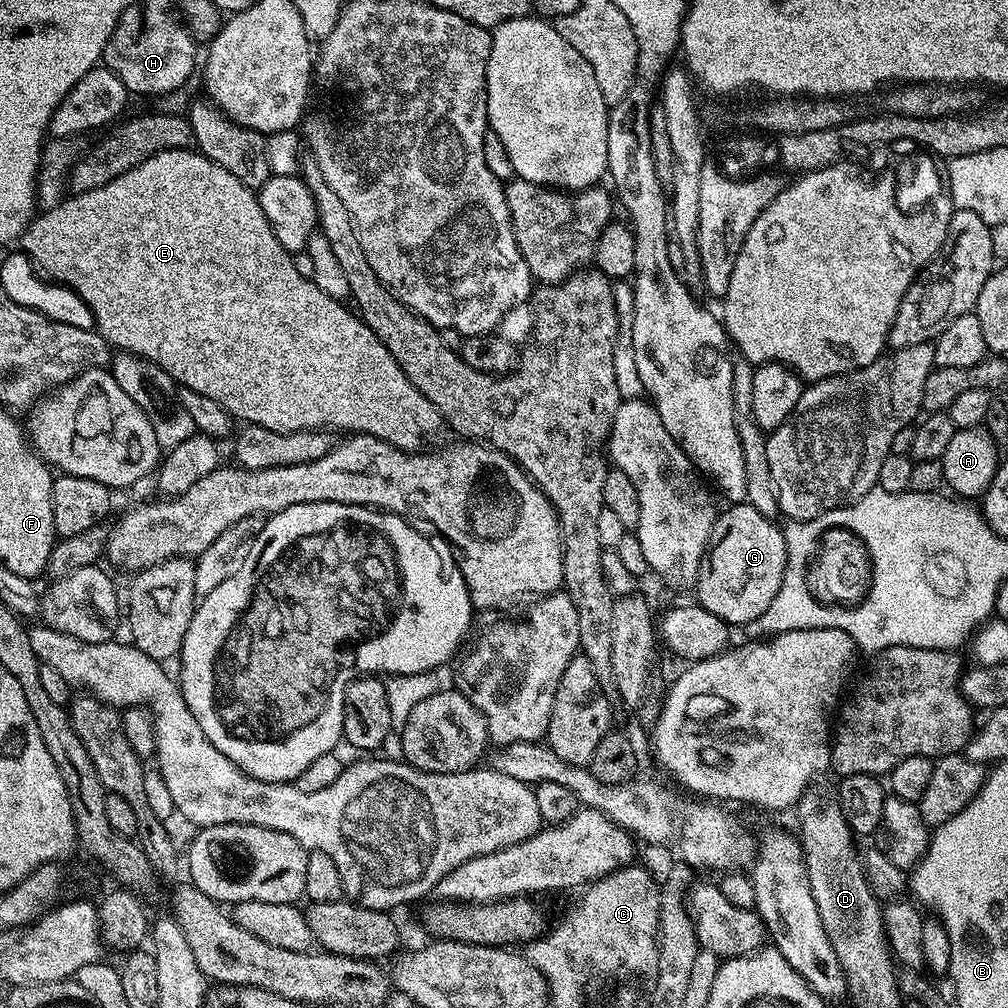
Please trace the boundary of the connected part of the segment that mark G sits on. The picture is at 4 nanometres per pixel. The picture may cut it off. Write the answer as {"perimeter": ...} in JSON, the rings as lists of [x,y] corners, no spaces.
{"perimeter":[[[747,502],[733,503],[716,517],[708,549],[700,560],[694,593],[702,607],[710,610],[710,614],[718,614],[729,626],[751,626],[759,616],[766,614],[782,586],[790,561],[785,529],[776,523],[773,517],[758,514]]]}

